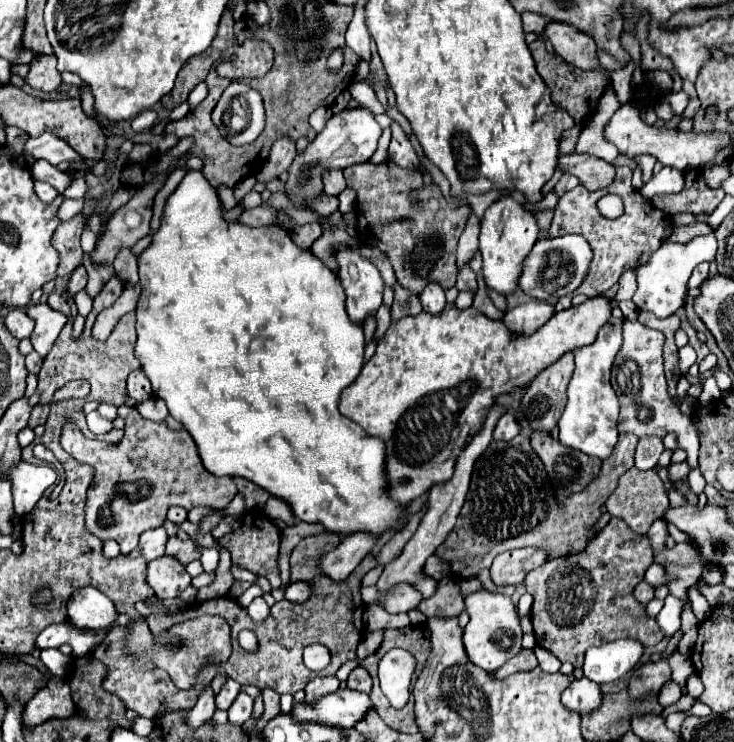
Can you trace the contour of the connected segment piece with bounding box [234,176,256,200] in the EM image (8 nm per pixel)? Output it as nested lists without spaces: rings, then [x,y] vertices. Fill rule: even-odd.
[[[248,176],[248,178],[244,178],[242,182],[238,182],[238,186],[234,188],[234,196],[236,196],[236,200],[240,200],[244,194],[248,194],[248,192],[252,190],[254,184],[256,184],[256,178],[254,178],[254,176]]]

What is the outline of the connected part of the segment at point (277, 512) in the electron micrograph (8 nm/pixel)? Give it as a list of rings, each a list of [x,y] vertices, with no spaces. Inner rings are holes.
[[[270,496],[268,502],[266,502],[266,506],[264,506],[264,512],[266,512],[268,518],[280,518],[280,520],[284,520],[286,526],[296,526],[296,518],[294,518],[290,506],[286,502],[282,502],[280,498]]]

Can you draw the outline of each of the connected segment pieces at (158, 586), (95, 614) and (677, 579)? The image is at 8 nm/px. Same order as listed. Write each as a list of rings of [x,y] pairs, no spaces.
[[[160,556],[156,560],[152,560],[148,564],[148,576],[146,576],[146,582],[150,584],[150,588],[156,592],[158,598],[178,598],[182,590],[186,590],[190,586],[190,576],[186,574],[186,566],[180,564],[176,558],[172,556]]]
[[[86,586],[72,592],[68,600],[68,618],[78,628],[104,630],[116,622],[118,612],[108,596],[92,586]]]
[[[674,544],[654,554],[654,562],[666,570],[666,586],[672,596],[686,596],[686,588],[698,582],[702,576],[702,558],[692,544]]]

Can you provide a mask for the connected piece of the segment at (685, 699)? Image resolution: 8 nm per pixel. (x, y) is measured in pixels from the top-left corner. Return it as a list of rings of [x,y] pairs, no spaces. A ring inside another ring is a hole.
[[[689,694],[683,695],[678,702],[666,707],[663,710],[661,716],[666,718],[669,714],[677,711],[688,711],[692,707],[692,704],[694,704],[694,701],[695,699],[692,698]]]

